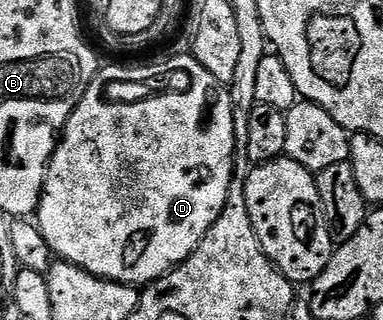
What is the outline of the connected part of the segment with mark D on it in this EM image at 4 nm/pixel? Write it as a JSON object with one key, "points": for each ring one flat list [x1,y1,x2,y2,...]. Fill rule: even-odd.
{"points":[[193,55,174,56,167,64,150,64,147,68,121,68,114,64,111,68,99,67,94,81,88,86,84,98,68,118,66,127,58,141,58,149,50,159,50,169,46,172,46,184,42,187,42,200,38,203,36,223,44,234,48,246,55,257,67,264,75,264,94,276,103,276,106,280,115,280,117,284,145,286,153,284,161,276,167,276,178,264,184,263,200,246,208,230,220,218,230,193,230,183,234,177,234,111,229,91,194,60],[146,84,174,84,165,92,158,88,155,92,146,92]]}

